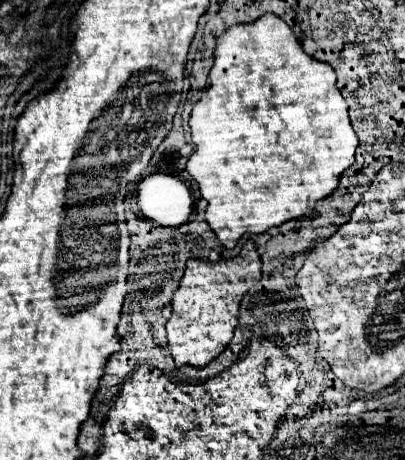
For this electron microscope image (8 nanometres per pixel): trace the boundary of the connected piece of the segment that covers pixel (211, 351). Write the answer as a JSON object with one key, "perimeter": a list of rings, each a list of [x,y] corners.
{"perimeter":[[[251,241],[243,247],[243,263],[237,259],[205,261],[189,259],[177,291],[173,293],[173,315],[167,321],[167,341],[177,365],[205,367],[233,339],[241,297],[261,277],[261,259]]]}

